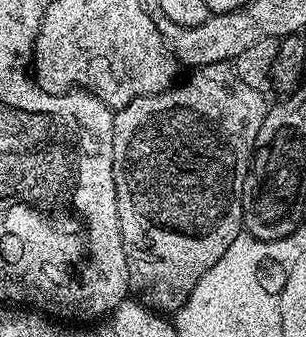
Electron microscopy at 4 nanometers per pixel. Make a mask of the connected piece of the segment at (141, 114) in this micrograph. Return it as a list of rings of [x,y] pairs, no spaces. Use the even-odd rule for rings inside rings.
[[[229,60],[210,61],[207,65],[197,66],[186,82],[175,84],[162,93],[148,94],[147,97],[133,99],[123,109],[114,113],[114,182],[116,183],[116,199],[118,200],[118,218],[120,219],[120,235],[122,246],[126,252],[126,262],[130,268],[130,287],[133,296],[146,308],[163,315],[173,314],[185,303],[188,295],[200,283],[200,279],[216,263],[220,263],[220,255],[232,247],[232,239],[236,239],[244,229],[242,223],[242,192],[246,182],[246,172],[250,170],[250,159],[254,155],[256,135],[260,135],[260,127],[266,118],[268,108],[267,94],[256,87],[248,87],[240,75],[236,75],[233,64]]]

